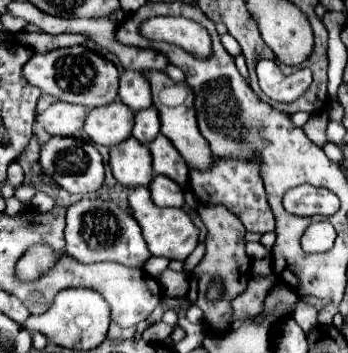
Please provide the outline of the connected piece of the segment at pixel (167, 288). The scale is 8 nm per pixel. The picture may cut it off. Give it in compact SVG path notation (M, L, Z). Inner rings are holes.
M164 269L158 275L158 283L162 285L166 295L182 297L182 295L188 293L188 277L184 273L174 273L172 269Z

